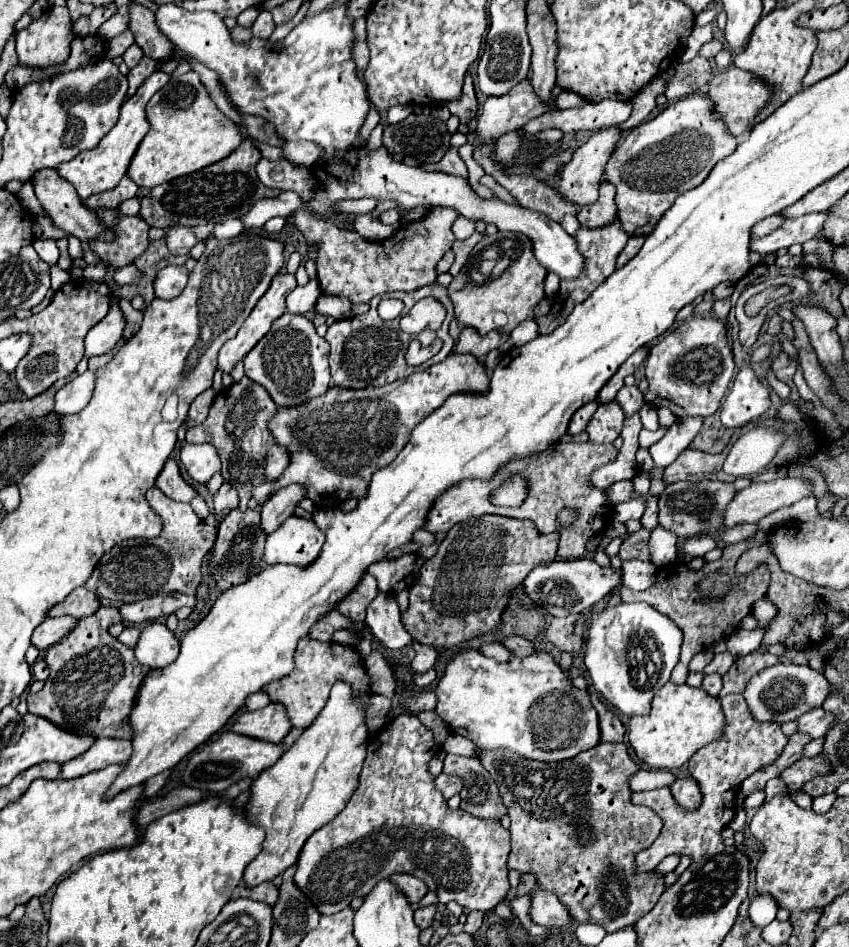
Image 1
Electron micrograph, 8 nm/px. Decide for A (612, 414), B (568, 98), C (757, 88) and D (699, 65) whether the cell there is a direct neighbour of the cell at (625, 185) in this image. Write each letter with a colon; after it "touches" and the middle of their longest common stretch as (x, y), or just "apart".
A: apart
B: apart
C: touches (720, 117)
D: touches (685, 96)

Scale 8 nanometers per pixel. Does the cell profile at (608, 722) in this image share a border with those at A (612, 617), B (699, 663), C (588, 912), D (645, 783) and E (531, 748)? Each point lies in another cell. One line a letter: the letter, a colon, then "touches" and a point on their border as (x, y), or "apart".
A: touches (603, 698)
B: apart
C: touches (611, 741)
D: apart
E: touches (596, 712)

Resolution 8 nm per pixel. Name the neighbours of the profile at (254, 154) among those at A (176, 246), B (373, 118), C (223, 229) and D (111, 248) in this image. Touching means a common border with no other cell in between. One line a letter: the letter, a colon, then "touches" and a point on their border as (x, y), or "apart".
A: touches (180, 223)
B: apart
C: touches (227, 219)
D: touches (144, 220)

